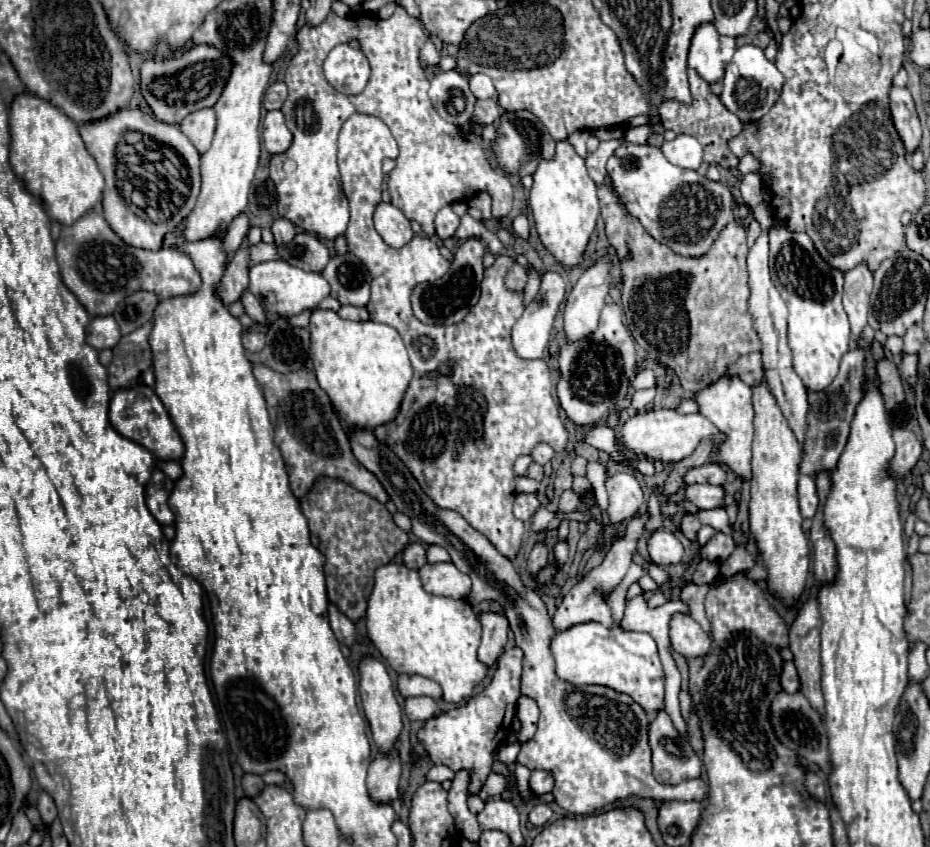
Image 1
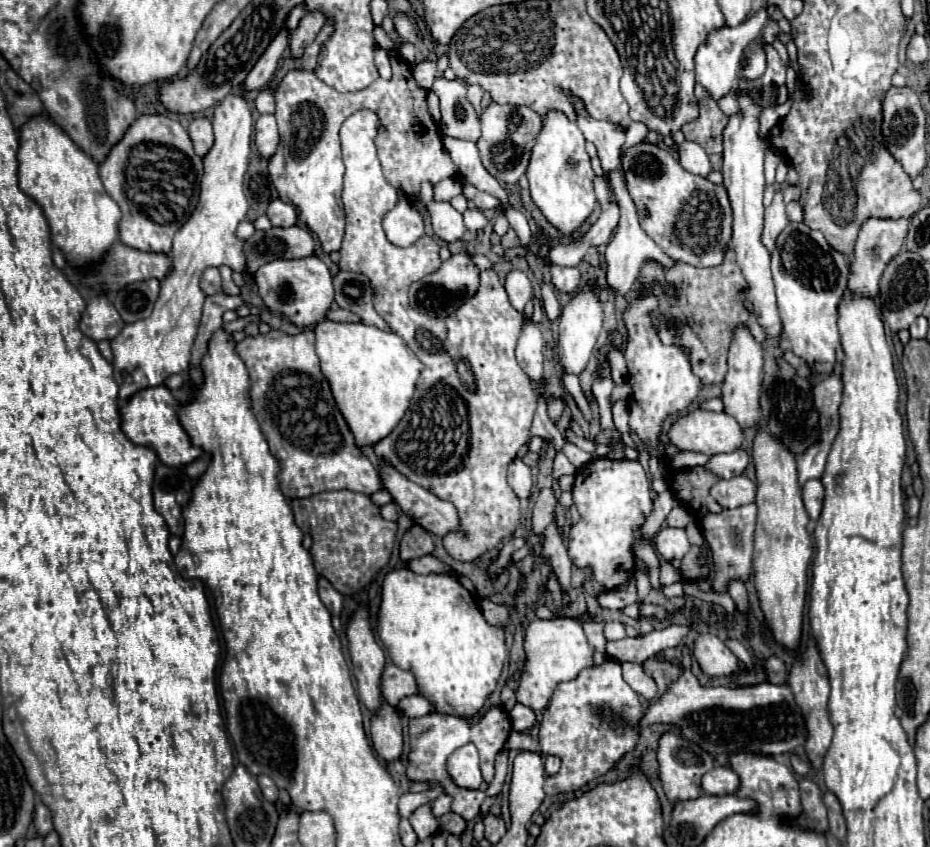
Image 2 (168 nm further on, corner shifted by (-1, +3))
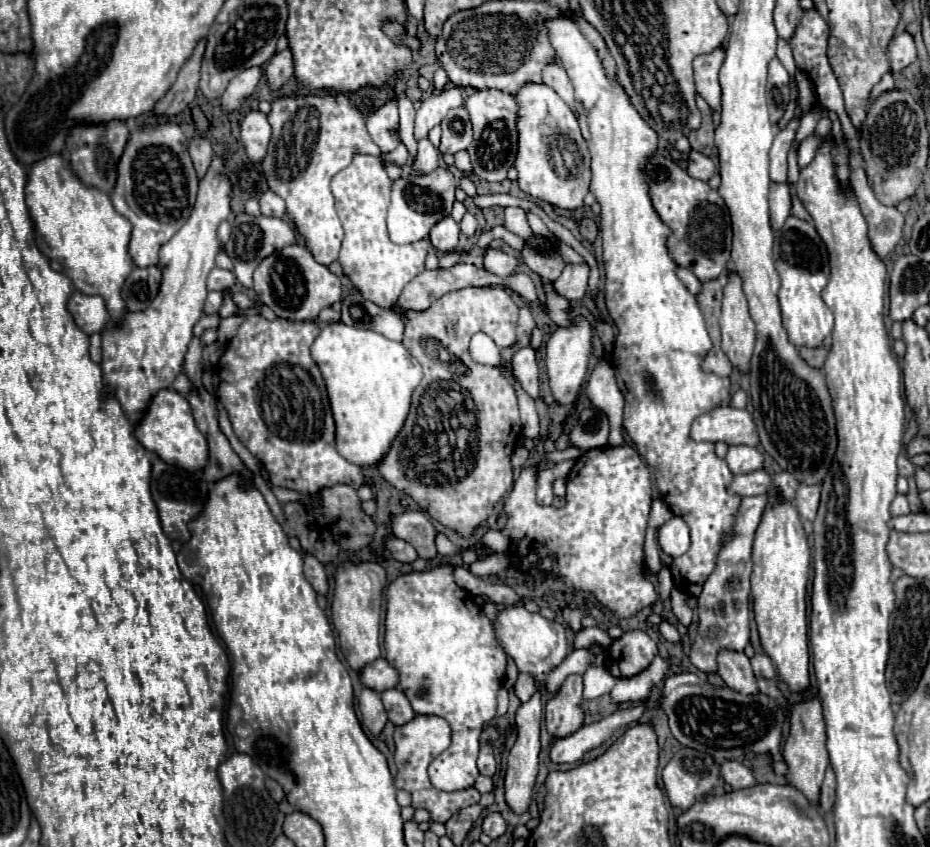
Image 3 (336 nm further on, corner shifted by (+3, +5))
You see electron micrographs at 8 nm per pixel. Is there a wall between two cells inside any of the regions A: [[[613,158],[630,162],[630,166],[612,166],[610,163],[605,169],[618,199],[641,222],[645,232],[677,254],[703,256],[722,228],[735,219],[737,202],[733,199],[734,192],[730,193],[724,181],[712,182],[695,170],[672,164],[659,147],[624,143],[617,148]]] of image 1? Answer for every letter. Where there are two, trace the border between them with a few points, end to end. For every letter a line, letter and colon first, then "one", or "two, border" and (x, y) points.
A: one

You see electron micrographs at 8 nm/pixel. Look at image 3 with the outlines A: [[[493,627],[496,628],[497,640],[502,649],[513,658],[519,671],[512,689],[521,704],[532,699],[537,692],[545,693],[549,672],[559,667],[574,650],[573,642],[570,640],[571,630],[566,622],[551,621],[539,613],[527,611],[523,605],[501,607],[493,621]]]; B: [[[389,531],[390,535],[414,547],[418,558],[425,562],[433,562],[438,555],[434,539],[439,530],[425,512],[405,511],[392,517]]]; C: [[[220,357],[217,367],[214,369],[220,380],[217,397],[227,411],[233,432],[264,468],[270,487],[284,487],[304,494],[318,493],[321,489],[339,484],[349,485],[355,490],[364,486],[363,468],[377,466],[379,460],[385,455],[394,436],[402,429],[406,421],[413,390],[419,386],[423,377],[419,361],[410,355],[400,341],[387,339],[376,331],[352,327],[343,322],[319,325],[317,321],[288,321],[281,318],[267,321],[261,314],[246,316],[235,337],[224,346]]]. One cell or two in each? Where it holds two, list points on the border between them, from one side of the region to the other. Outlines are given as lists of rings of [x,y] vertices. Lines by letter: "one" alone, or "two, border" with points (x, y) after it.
A: one
B: one
C: two, border (321, 325), (309, 352), (325, 385), (335, 425), (335, 447), (362, 468)

